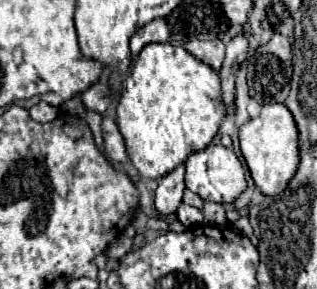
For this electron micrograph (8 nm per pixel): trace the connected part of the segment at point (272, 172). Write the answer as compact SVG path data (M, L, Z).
M266 103L258 117L240 127L240 149L256 187L264 195L282 193L298 169L298 127L284 103Z

